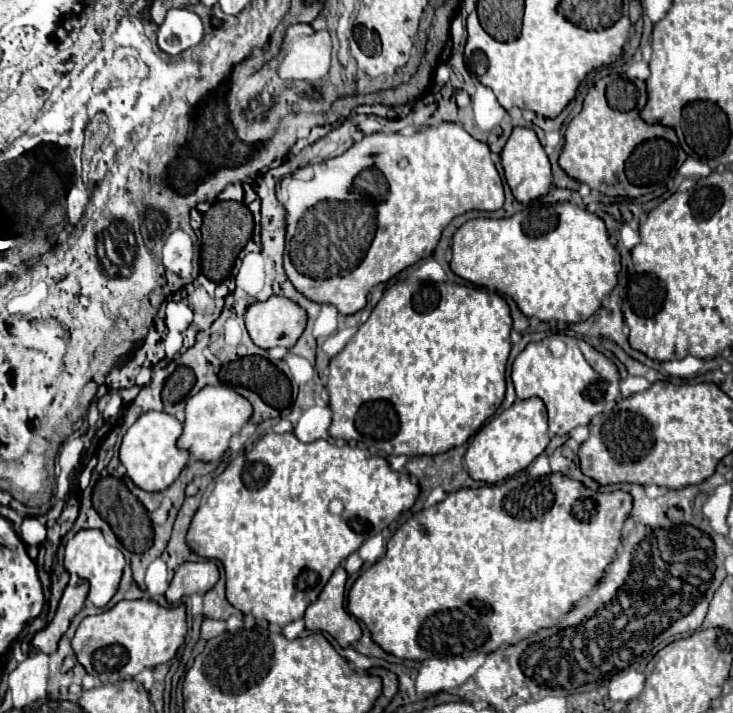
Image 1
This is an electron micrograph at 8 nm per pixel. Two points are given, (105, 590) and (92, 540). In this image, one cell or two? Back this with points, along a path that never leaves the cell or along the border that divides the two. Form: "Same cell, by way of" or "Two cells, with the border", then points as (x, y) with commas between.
Same cell, by way of (99, 574)

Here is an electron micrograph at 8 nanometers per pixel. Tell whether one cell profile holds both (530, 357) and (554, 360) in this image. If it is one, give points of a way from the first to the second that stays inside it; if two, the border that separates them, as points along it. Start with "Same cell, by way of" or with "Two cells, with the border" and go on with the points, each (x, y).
Same cell, by way of (531, 354), (536, 358)

